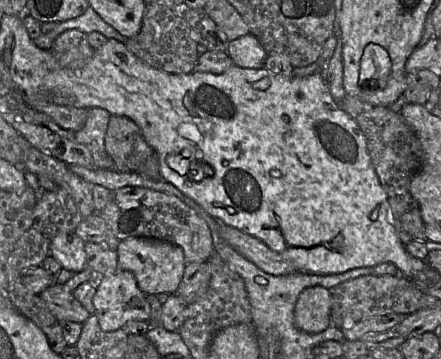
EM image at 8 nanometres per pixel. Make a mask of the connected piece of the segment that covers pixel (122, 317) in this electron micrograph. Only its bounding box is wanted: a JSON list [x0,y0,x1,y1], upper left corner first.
[93,269,149,332]

